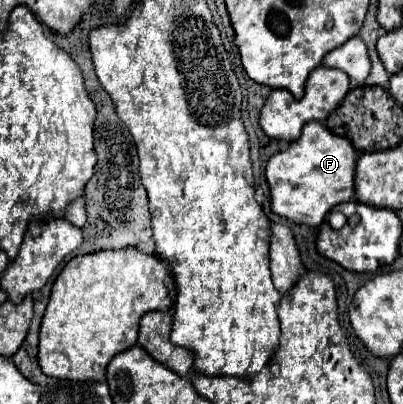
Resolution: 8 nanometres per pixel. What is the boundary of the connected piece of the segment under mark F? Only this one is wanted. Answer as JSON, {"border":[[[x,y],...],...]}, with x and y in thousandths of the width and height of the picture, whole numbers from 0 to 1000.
{"border":[[[764,302],[749,337],[725,351],[715,371],[700,371],[665,396],[660,441],[670,460],[675,525],[734,554],[794,564],[834,505],[878,490],[883,396],[888,376],[864,356],[864,347],[854,347],[854,337],[814,327],[794,302]]]}

